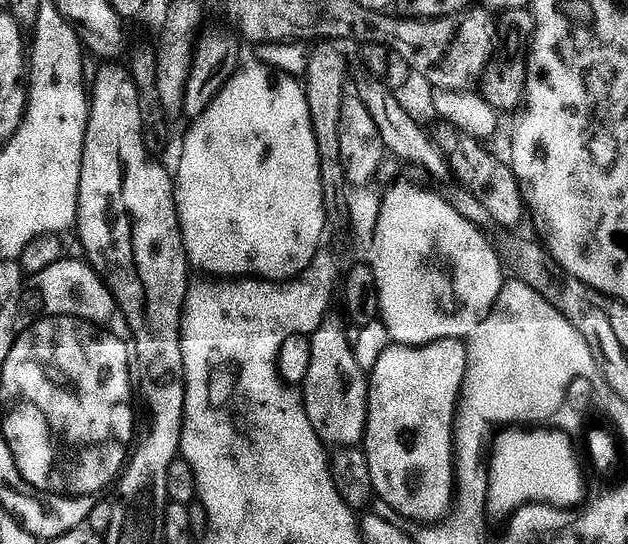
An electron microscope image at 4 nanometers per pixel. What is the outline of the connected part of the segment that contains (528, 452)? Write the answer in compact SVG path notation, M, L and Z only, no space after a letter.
M510 429L504 430L503 436L500 437L499 440L496 441L495 447L490 452L491 456L495 459L495 475L491 475L491 515L487 519L487 523L491 525L497 525L499 522L506 520L508 517L511 517L515 514L516 511L519 510L520 507L526 507L528 505L534 504L543 504L546 507L561 507L564 509L575 509L580 506L579 502L584 502L585 496L589 491L589 484L587 485L586 481L583 480L583 474L585 474L584 468L579 466L577 462L575 462L576 454L573 451L571 446L568 446L567 442L564 443L555 443L553 441L553 437L545 437L543 435L543 430L541 429L523 429L521 432L513 432Z

